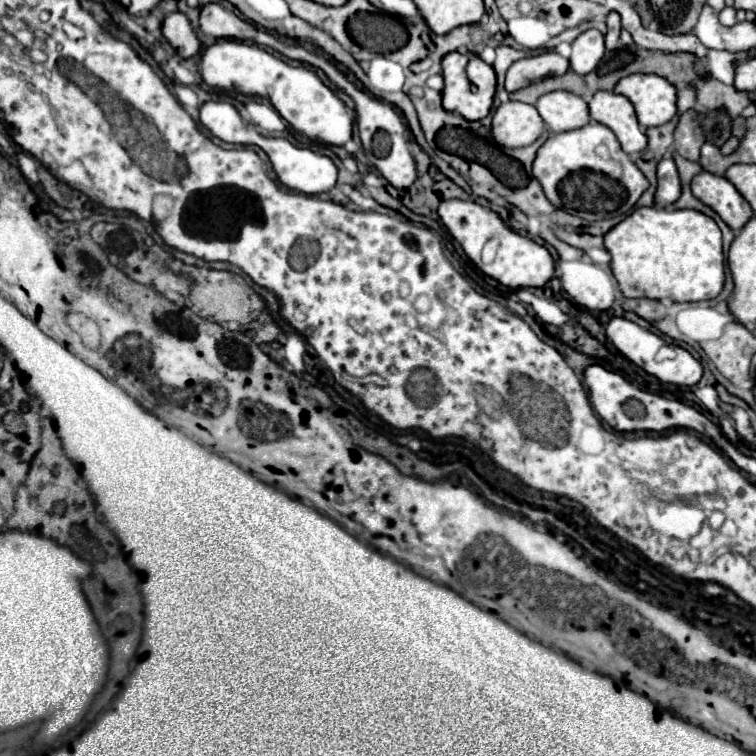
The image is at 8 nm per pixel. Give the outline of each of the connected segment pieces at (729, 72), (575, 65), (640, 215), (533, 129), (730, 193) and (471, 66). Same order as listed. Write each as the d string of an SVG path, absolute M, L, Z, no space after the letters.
M709 49L708 58L710 58L712 78L716 78L724 84L732 84L734 82L734 64L732 64L732 60L738 58L738 54Z
M586 30L572 42L570 68L576 74L588 74L597 68L604 55L604 35L598 30Z
M638 208L604 234L604 246L612 256L610 268L626 298L670 298L672 302L698 302L716 298L724 286L722 234L716 222L696 210Z
M504 102L492 118L492 138L502 148L522 148L532 144L544 130L538 110L524 102Z
M700 172L692 178L690 188L700 202L710 206L730 226L732 232L740 232L746 226L746 222L754 216L750 204L724 176Z
M450 52L442 58L442 76L444 76L444 90L442 90L442 104L448 112L458 112L462 118L474 122L488 116L492 108L492 98L496 90L496 74L494 68L482 62L476 54L470 52Z

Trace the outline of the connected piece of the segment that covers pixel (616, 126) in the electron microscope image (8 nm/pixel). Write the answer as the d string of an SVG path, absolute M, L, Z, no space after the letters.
M600 90L588 102L588 112L592 120L608 126L616 134L626 154L634 154L646 148L648 138L642 132L634 114L634 106L626 96Z

